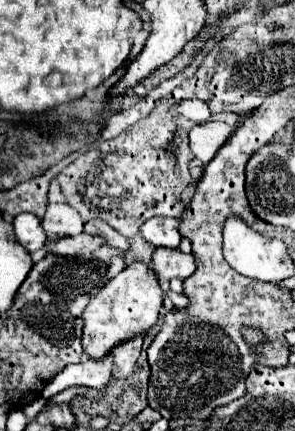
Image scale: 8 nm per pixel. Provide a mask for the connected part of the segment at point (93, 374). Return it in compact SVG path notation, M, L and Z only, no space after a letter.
M107 353L103 361L85 361L79 365L69 365L59 373L47 387L45 387L45 399L61 393L67 387L73 385L85 385L85 387L103 387L107 381L111 381L111 367L113 367L113 357Z

